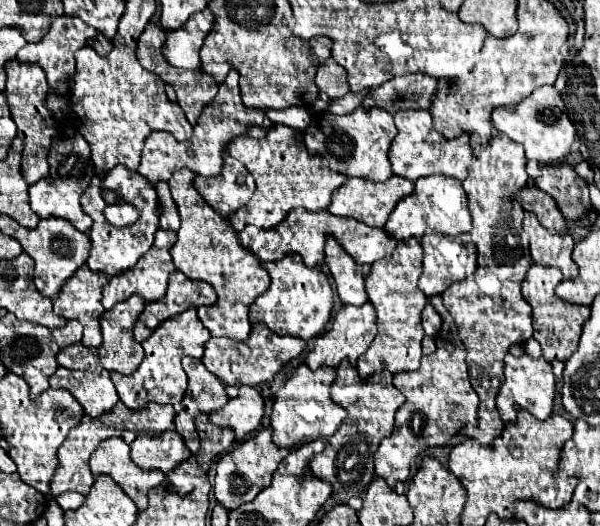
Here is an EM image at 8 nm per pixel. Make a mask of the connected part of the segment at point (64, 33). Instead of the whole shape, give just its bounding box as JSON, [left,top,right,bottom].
[17,16,95,96]

